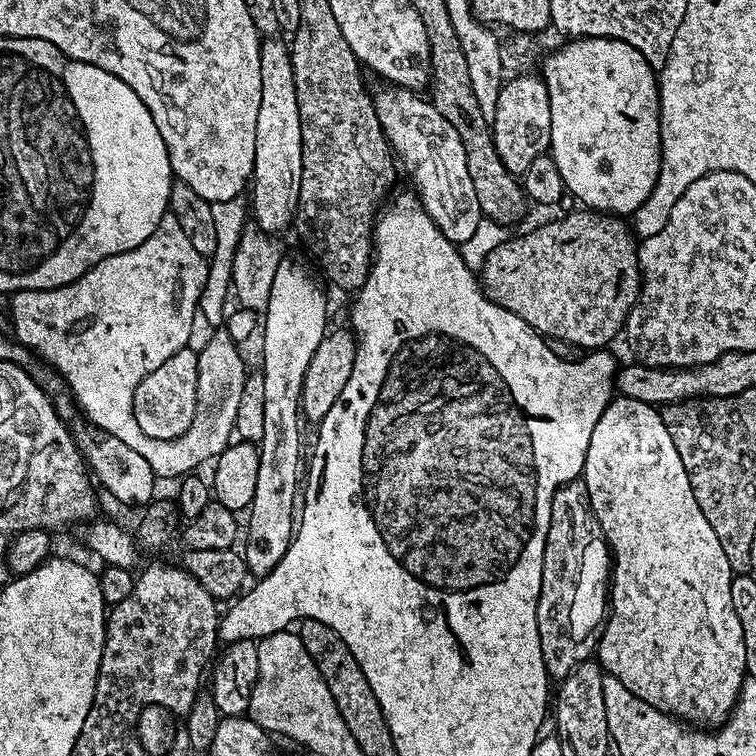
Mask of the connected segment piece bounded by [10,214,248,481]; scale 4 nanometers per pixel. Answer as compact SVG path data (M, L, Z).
M165 214L162 222L142 242L142 246L134 246L134 250L126 250L122 254L114 254L102 262L98 262L86 274L82 274L74 282L64 284L61 288L28 288L25 292L11 293L12 331L15 339L23 344L29 352L40 356L52 367L51 371L61 377L68 385L73 401L84 407L84 416L89 425L100 429L107 436L118 438L130 450L135 450L150 462L150 470L161 481L183 478L199 464L216 459L231 443L235 431L235 418L238 403L248 368L240 356L240 348L230 338L226 328L215 329L212 335L197 351L198 356L198 391L194 422L186 430L186 434L176 439L155 440L142 434L142 426L134 418L132 403L134 390L138 390L138 382L150 370L158 370L170 354L178 354L178 350L189 347L192 336L192 323L198 320L200 295L202 286L208 277L208 260L186 238L186 230L178 226L178 218Z

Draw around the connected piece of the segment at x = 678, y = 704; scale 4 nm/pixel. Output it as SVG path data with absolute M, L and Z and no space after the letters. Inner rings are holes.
M621 394L611 400L602 418L598 418L594 434L590 434L582 479L588 491L588 505L598 518L599 535L604 535L605 542L612 547L610 611L598 636L598 663L601 669L607 675L618 678L618 682L622 682L622 686L626 686L630 694L638 694L642 702L650 702L650 706L668 713L669 716L675 716L684 722L699 722L704 726L723 724L732 715L746 679L746 642L742 642L742 622L738 622L738 614L734 614L734 601L730 599L734 573L730 562L726 562L726 553L722 550L722 542L718 542L718 534L714 534L714 526L706 522L706 514L702 514L694 498L686 466L682 466L682 458L678 458L678 449L674 447L670 430L666 430L666 422L662 422L659 411L651 404Z

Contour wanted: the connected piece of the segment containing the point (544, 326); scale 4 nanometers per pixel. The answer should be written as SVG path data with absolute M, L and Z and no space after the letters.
M591 210L579 211L572 212L569 216L562 217L561 220L552 220L549 224L544 224L541 228L536 228L533 232L526 233L525 236L513 235L511 238L504 240L502 246L498 246L498 250L494 250L490 254L490 258L486 258L482 269L482 287L484 293L494 303L506 310L510 310L514 314L518 314L518 318L522 318L522 322L529 324L541 336L554 340L568 340L571 344L578 345L582 350L600 350L608 346L608 343L616 335L621 335L624 332L624 324L628 320L630 310L636 305L636 299L640 293L642 283L640 253L638 251L638 240L634 235L633 229L621 217Z

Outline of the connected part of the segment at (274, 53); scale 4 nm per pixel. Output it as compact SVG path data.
M265 39L260 46L262 70L262 102L258 105L258 130L254 142L254 166L250 181L250 216L255 227L269 234L281 234L293 227L298 206L298 194L302 190L302 122L298 114L298 90L294 90L294 66L287 43Z

